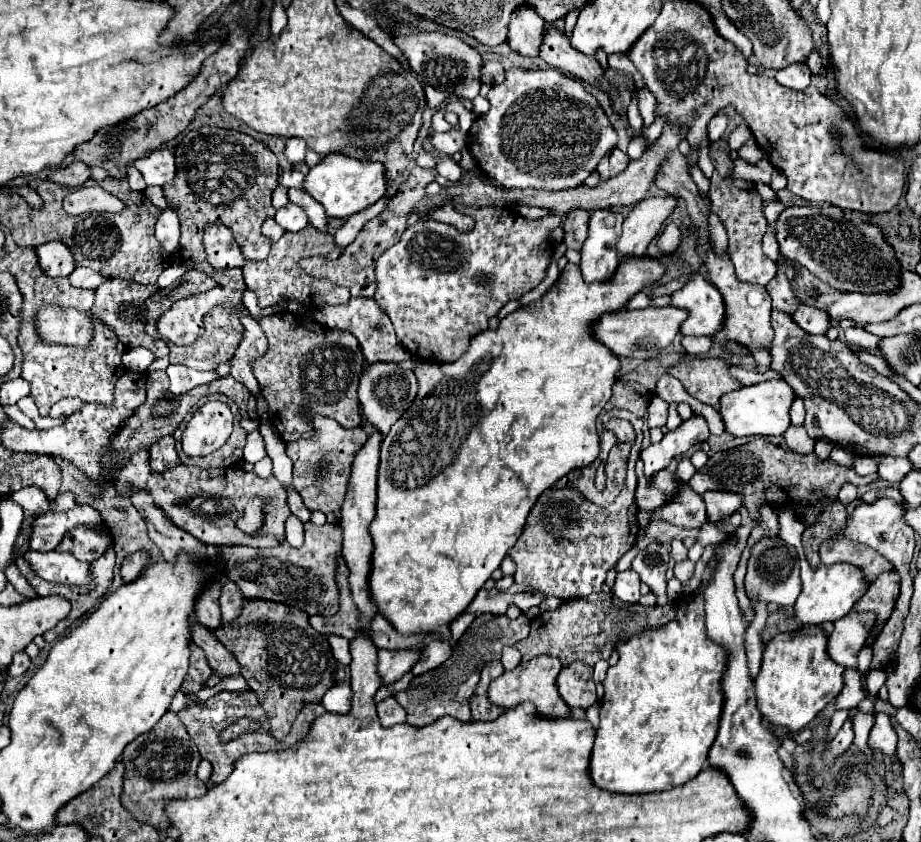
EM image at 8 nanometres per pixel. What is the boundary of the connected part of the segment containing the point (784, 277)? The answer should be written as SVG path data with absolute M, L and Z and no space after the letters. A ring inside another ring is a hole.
M778 261L778 273L766 285L766 291L772 297L774 309L784 311L788 315L794 315L794 311L802 305L802 299L798 299L794 289L792 289L792 281L798 277L800 277L800 273L794 269L794 265L788 265L786 261Z

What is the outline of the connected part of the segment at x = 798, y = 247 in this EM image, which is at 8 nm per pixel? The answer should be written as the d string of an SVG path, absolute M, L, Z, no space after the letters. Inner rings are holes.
M786 207L776 223L774 233L780 243L780 255L788 261L810 269L824 283L840 291L882 293L900 283L900 267L876 225L854 223L838 207Z

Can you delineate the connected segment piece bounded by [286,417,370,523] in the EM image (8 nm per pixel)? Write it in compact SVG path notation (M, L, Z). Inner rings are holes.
M326 417L326 427L322 427L322 431L316 431L316 437L312 439L298 439L292 443L286 443L286 453L294 463L294 487L300 493L304 505L310 511L322 511L328 517L328 523L338 523L340 521L340 507L346 495L346 483L350 477L350 463L354 457L354 451L358 447L362 447L362 443L368 439L370 435L370 427L368 433L364 427L356 427L356 429L344 429L338 423L334 423L334 419Z

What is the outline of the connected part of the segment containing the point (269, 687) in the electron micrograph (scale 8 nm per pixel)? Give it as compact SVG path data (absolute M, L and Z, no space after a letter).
M248 599L234 623L222 625L212 633L240 663L240 675L258 695L270 721L270 735L276 741L282 741L290 733L304 701L320 703L322 695L334 685L336 659L330 651L328 639L314 631L308 623L308 615L298 607Z

